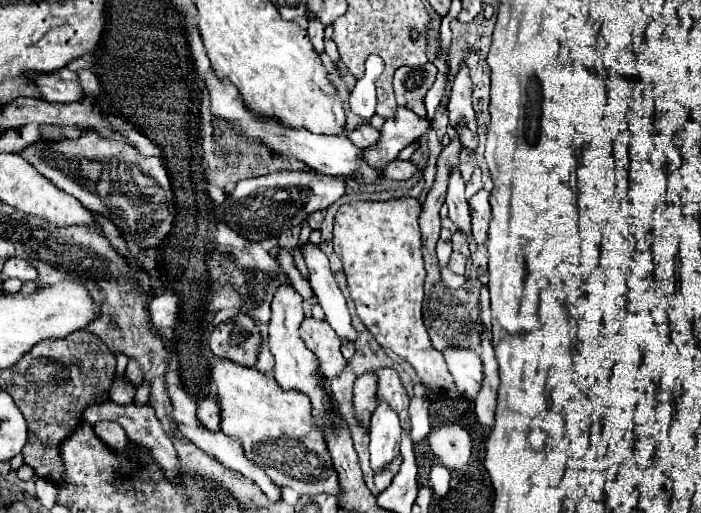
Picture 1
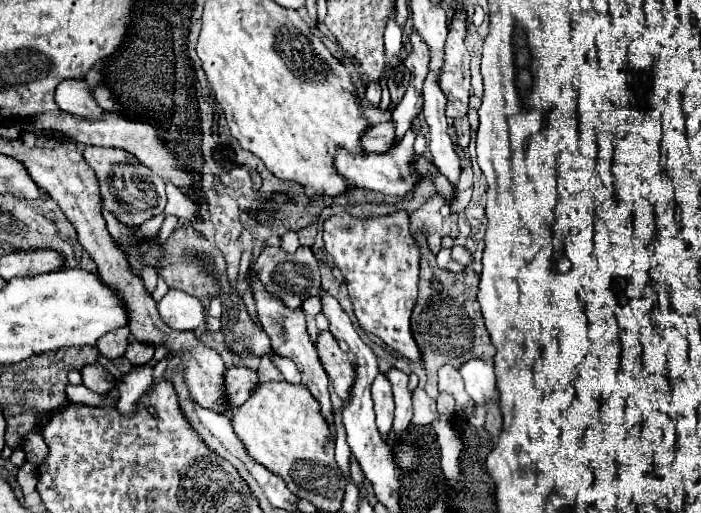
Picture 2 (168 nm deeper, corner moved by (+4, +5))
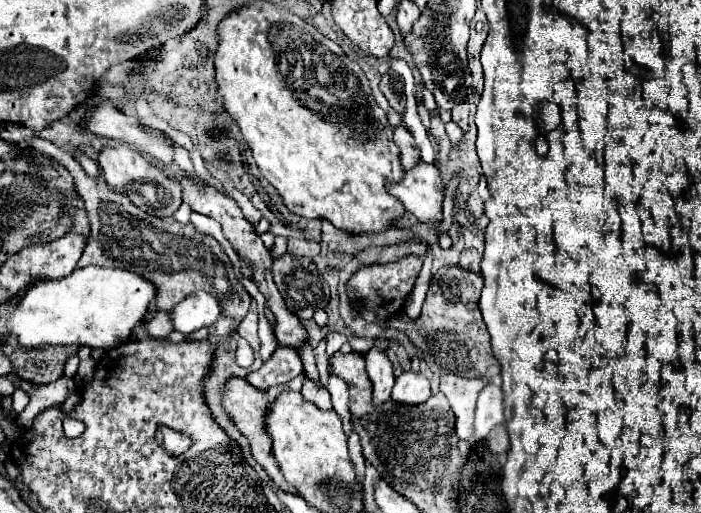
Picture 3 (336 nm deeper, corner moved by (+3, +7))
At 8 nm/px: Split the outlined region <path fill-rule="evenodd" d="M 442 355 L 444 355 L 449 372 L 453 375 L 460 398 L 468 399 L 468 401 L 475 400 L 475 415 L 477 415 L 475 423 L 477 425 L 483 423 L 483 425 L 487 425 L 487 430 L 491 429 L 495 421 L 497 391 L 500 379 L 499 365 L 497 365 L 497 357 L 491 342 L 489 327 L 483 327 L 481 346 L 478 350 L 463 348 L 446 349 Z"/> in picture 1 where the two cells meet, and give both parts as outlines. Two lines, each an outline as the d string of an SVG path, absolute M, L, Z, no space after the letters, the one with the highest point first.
M483 327L481 335L481 346L478 348L480 357L484 366L484 379L482 387L475 400L475 415L477 420L475 423L479 425L487 425L487 430L494 426L496 407L497 407L497 391L499 389L499 365L497 365L497 357L495 349L491 342L489 327Z
M454 348L444 353L446 365L453 375L460 398L473 401L482 387L484 366L478 350Z

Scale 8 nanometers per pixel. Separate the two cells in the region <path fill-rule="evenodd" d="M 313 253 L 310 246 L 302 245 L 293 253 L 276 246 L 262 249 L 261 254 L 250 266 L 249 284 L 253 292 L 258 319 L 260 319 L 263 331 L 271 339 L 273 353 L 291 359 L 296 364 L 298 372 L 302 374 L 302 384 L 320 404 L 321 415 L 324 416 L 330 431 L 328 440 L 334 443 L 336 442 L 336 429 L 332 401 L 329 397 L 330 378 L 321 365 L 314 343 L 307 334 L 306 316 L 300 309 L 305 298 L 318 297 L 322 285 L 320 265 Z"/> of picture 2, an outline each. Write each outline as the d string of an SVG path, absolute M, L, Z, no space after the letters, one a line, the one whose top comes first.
M269 246L262 249L250 266L250 274L264 287L264 290L275 298L282 300L290 309L300 309L305 298L318 297L322 279L320 265L310 246L302 246L293 253L286 252L283 247Z
M249 276L249 282L257 308L256 313L258 319L260 319L263 331L265 331L266 335L269 335L269 339L271 339L273 353L281 357L286 357L286 359L291 359L293 363L296 364L298 372L302 374L302 384L308 388L309 392L313 394L313 397L316 398L320 404L321 415L324 416L330 431L328 440L330 443L336 442L334 412L331 406L332 401L329 397L330 378L321 365L314 343L311 342L309 334L307 334L308 331L305 324L306 316L302 312L302 309L292 310L290 307L285 306L282 300L275 298L273 295L269 295L253 276Z

